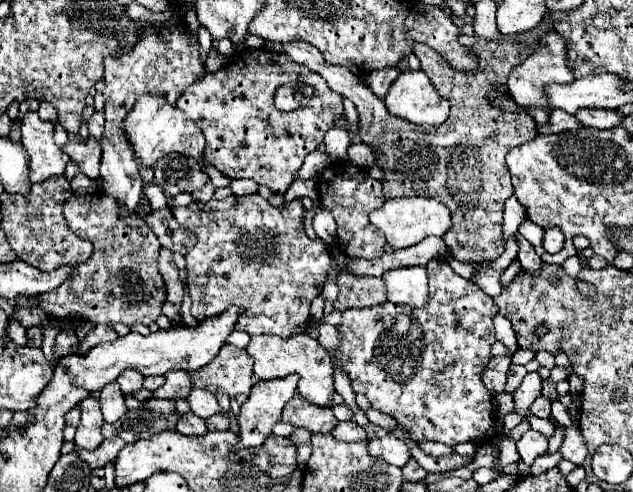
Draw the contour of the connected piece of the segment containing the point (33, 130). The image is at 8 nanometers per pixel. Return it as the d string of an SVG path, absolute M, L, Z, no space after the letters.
M27 113L21 125L21 143L29 153L31 183L39 183L53 175L63 175L69 157L53 141L53 125L39 119L37 113Z

